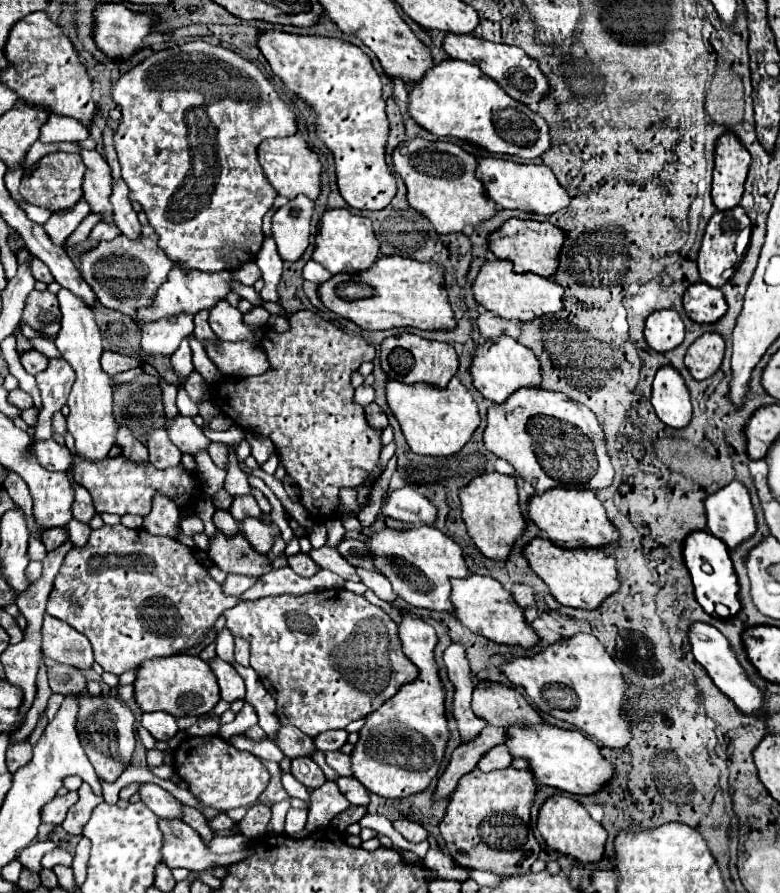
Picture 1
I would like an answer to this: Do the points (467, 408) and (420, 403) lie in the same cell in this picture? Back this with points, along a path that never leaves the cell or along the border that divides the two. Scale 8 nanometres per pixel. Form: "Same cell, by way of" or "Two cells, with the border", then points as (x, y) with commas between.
Same cell, by way of (443, 409)

